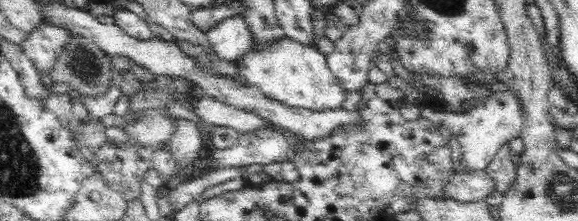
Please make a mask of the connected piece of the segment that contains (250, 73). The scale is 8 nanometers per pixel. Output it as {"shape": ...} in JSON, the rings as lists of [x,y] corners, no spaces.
{"shape":[[[290,38],[279,41],[277,47],[253,47],[253,51],[236,64],[251,86],[257,87],[269,99],[293,109],[307,109],[315,113],[337,111],[343,109],[343,103],[349,99],[349,89],[339,85],[336,75],[330,70],[327,56],[322,55],[317,47]]]}

